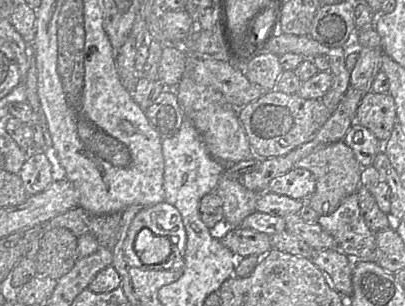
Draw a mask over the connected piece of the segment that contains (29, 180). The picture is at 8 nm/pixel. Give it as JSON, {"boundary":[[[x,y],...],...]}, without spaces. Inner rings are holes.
{"boundary":[[[44,151],[30,152],[18,175],[29,196],[44,191],[53,182],[52,165],[47,154]]]}

